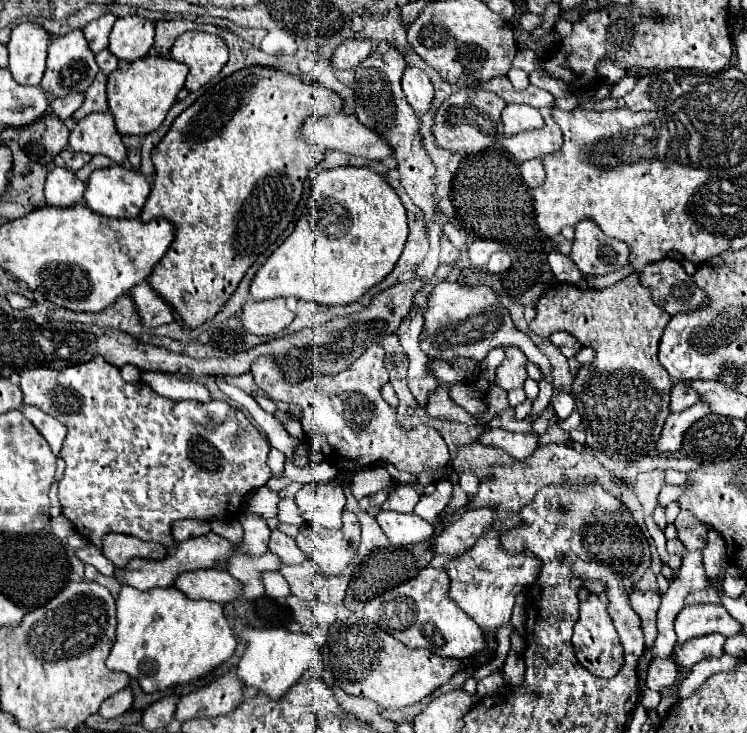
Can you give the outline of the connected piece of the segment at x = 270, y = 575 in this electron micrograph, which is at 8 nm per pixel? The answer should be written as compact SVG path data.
M268 571L262 575L262 581L266 585L266 595L280 599L280 597L288 597L290 595L290 587L288 581L278 573L278 571Z

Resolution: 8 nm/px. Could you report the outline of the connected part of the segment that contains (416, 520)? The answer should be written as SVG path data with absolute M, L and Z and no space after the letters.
M380 511L376 519L392 545L414 545L430 539L434 533L434 525L414 513L404 515L394 511Z

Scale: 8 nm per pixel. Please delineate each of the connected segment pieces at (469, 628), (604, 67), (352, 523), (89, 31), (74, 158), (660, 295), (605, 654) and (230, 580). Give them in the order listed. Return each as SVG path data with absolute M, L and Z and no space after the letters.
M424 567L416 577L368 601L364 605L364 617L408 647L424 647L452 659L470 659L486 649L486 639L482 629L472 623L472 617L448 599L448 589L450 579L444 569Z
M604 59L604 61L600 61L600 65L598 65L598 71L600 71L600 75L610 83L610 85L614 85L614 83L618 83L624 75L626 75L626 71L622 69L622 67L616 67L610 59Z
M352 511L342 513L342 529L330 531L318 525L302 523L296 543L312 557L324 575L340 575L354 559L360 545L360 523Z
M102 15L100 19L88 23L88 25L82 29L82 33L84 33L86 41L88 41L88 47L90 47L94 53L98 53L98 51L102 51L102 49L108 47L108 35L110 35L110 31L112 31L112 23L114 23L114 21L116 21L114 15Z
M64 149L64 151L60 153L60 157L62 157L64 165L66 165L70 171L78 171L78 169L84 167L86 163L90 163L90 159L92 159L88 153L76 153L76 151L70 151L70 149Z
M674 259L650 263L640 273L640 279L652 291L654 303L672 317L678 313L692 313L698 307L708 305L708 295L684 271L682 263Z
M590 593L586 599L580 601L580 617L574 625L574 635L572 635L572 645L578 661L596 677L614 677L622 663L624 663L624 647L620 643L618 631L608 615L606 605L598 599L598 593Z
M198 569L178 575L172 583L188 599L230 603L240 597L242 585L224 569Z

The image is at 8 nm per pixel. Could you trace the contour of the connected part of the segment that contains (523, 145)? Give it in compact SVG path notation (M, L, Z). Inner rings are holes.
M542 111L546 127L540 131L522 131L502 139L502 147L518 161L524 163L532 157L544 157L556 153L562 147L562 131L552 119L552 111Z

